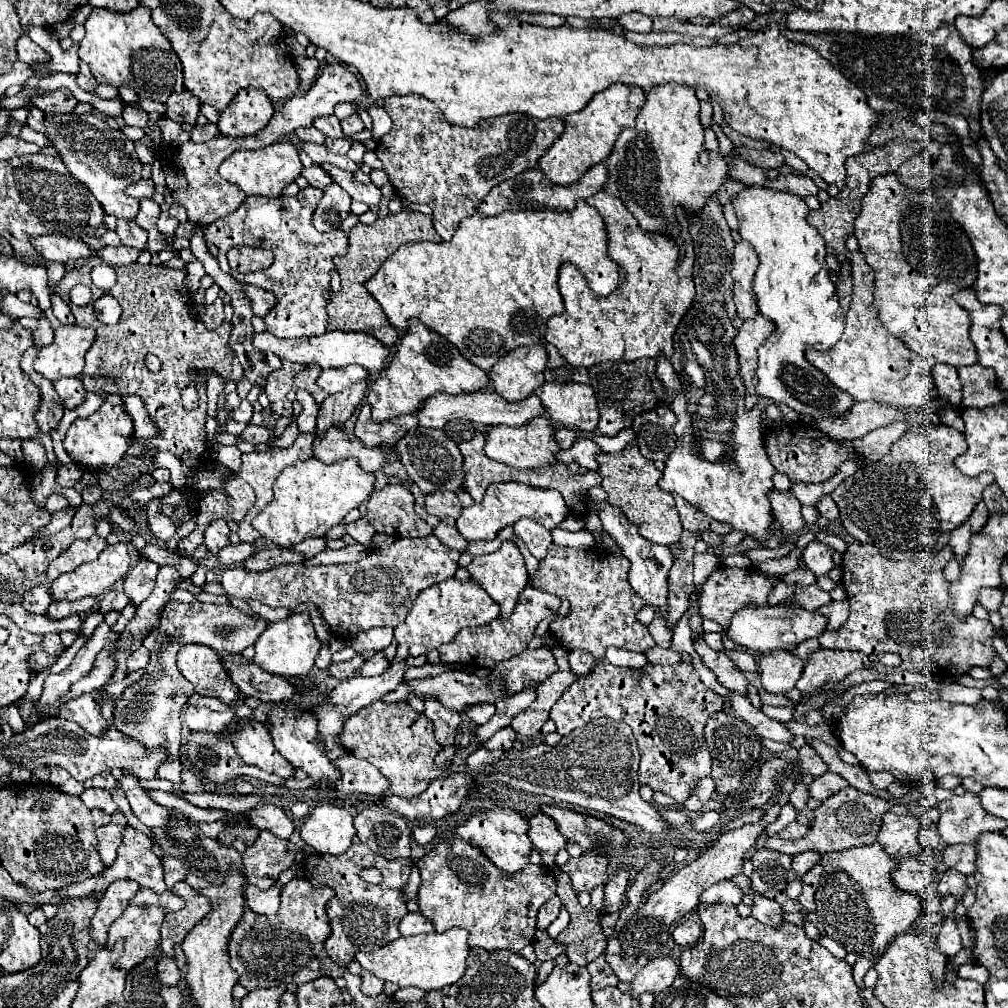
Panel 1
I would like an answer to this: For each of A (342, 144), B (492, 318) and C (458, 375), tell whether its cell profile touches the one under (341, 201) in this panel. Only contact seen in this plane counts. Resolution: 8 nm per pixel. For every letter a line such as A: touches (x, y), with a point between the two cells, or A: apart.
A: apart
B: apart
C: apart

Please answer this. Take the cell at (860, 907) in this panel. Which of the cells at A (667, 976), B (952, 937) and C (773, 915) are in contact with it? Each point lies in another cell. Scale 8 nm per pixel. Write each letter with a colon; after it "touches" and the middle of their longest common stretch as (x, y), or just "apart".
A: apart
B: apart
C: apart

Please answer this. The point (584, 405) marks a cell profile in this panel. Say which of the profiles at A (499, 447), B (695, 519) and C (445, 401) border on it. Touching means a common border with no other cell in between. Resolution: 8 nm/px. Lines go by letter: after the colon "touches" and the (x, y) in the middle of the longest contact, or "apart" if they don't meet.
A: touches (550, 419)
B: apart
C: touches (540, 401)

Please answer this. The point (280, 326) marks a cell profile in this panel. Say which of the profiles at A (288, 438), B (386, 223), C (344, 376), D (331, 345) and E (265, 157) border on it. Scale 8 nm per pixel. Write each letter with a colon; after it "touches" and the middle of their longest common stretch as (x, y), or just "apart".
A: apart
B: touches (342, 254)
C: apart
D: touches (294, 337)
E: touches (264, 196)

